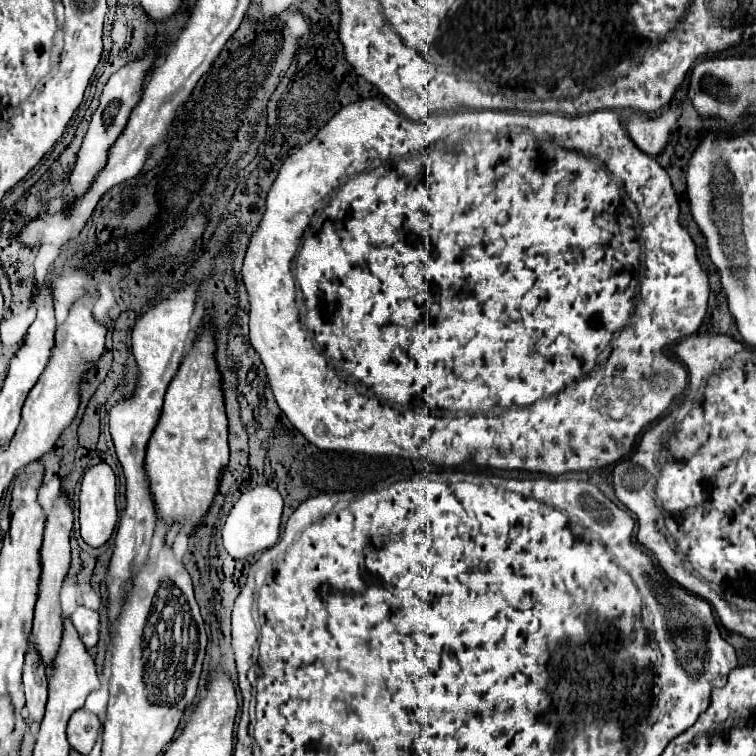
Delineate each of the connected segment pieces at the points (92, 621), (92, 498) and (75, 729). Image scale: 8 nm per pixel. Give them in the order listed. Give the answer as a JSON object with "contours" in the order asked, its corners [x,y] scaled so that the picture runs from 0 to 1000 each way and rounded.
{"contours":[[[[104,802],[94,812],[94,823],[97,823],[107,849],[112,852],[112,857],[123,857],[131,847],[131,812],[128,812],[128,807],[118,807],[112,802]]],[[[144,614],[120,616],[110,630],[110,640],[104,651],[104,661],[107,661],[104,693],[107,693],[107,712],[123,725],[136,722],[147,712],[155,696],[155,661],[152,659],[155,659],[155,638],[152,638],[149,619]]],[[[104,937],[89,960],[89,974],[91,974],[91,984],[94,989],[99,989],[107,997],[118,997],[128,981],[128,971],[131,971],[131,952],[123,942],[118,942],[115,937]]]]}

